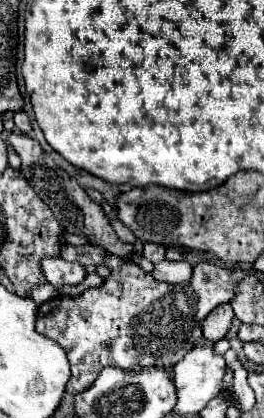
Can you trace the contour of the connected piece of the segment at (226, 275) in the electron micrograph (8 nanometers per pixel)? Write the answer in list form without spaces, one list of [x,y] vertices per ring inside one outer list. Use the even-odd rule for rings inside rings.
[[[107,253],[107,261],[103,261],[103,265],[109,267],[109,271],[111,271],[103,279],[103,285],[85,289],[77,297],[57,295],[51,301],[39,305],[39,309],[37,309],[35,329],[43,337],[49,337],[55,343],[59,343],[67,353],[67,359],[71,365],[71,379],[67,381],[69,395],[75,395],[81,389],[87,389],[95,381],[95,377],[101,373],[101,369],[109,367],[109,365],[125,369],[125,371],[137,371],[147,365],[169,371],[201,339],[203,319],[215,307],[233,301],[237,283],[247,275],[247,271],[243,271],[243,269],[225,269],[225,267],[217,267],[213,263],[197,263],[193,267],[191,281],[187,281],[183,285],[171,285],[171,283],[155,281],[137,263],[133,263],[129,259],[121,259],[111,253]]]

